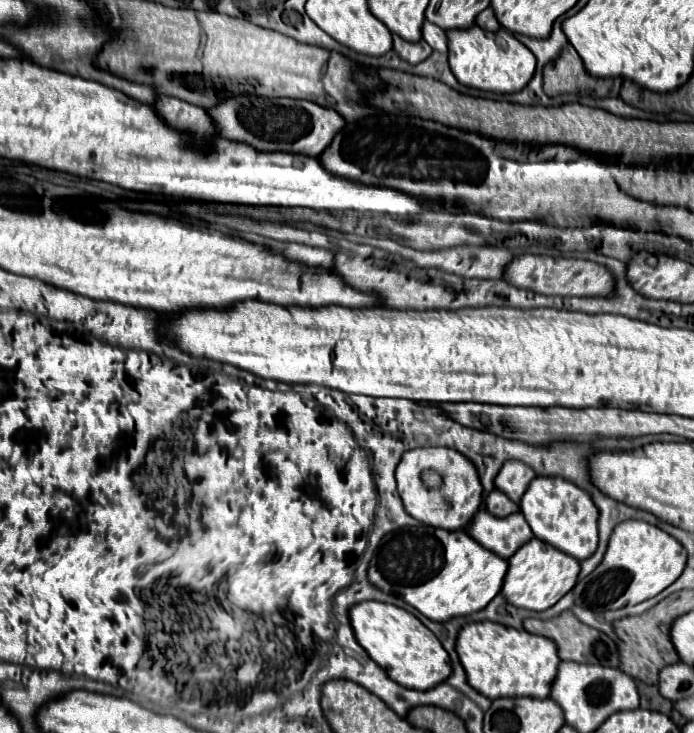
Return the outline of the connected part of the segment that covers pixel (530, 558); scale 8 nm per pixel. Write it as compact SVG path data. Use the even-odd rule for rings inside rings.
M532 538L508 560L508 578L504 578L502 596L516 608L540 612L554 606L576 584L578 572L580 562L576 558L556 550L538 538Z

